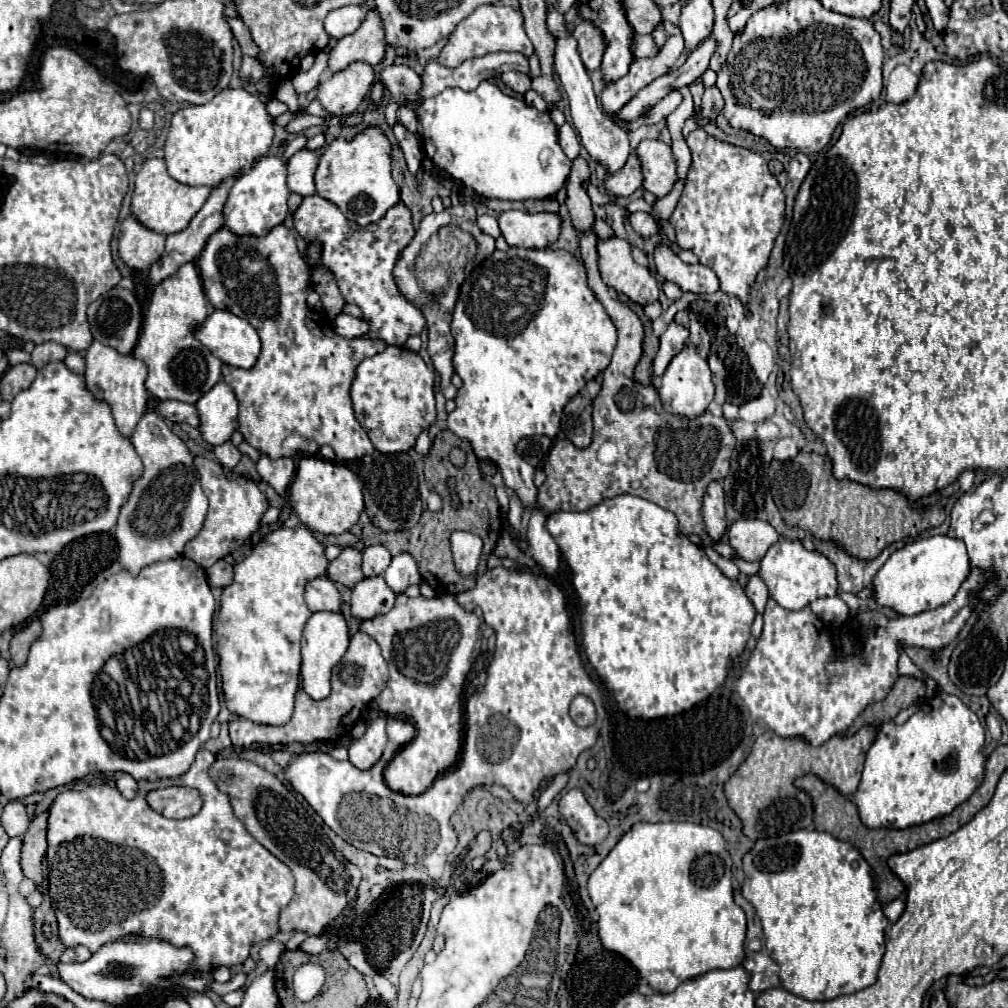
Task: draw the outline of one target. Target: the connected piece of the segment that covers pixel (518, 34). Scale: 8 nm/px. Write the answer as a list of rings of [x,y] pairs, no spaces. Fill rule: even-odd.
[[[488,3],[484,7],[478,7],[472,15],[468,15],[468,19],[462,19],[456,25],[456,31],[452,31],[448,43],[442,47],[436,61],[444,67],[458,67],[462,61],[470,57],[484,57],[496,51],[508,51],[508,53],[514,51],[514,53],[522,53],[524,57],[530,57],[534,53],[532,43],[524,31],[524,17],[520,15],[520,9],[514,9],[510,5]]]

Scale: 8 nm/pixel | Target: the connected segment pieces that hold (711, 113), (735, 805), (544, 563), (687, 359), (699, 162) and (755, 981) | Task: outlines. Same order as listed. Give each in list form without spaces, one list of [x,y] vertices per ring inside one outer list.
[[[716,85],[706,87],[704,97],[702,97],[702,111],[698,113],[698,121],[700,121],[700,123],[714,121],[716,115],[722,111],[722,107],[724,107],[724,99],[722,99],[718,87],[716,87]]]
[[[864,725],[858,733],[850,737],[834,735],[820,747],[814,747],[800,737],[784,739],[774,731],[766,731],[764,735],[760,735],[754,743],[752,753],[746,757],[746,761],[738,767],[738,771],[728,779],[724,787],[730,807],[744,823],[744,833],[750,839],[760,839],[784,835],[796,829],[812,829],[812,801],[802,789],[794,785],[794,779],[806,773],[816,773],[826,783],[840,789],[842,795],[852,795],[858,789],[864,767],[866,751],[862,745],[870,747],[876,739],[876,733],[878,727]]]
[[[534,511],[528,523],[528,543],[534,561],[544,569],[546,575],[554,575],[558,569],[558,545],[544,527],[544,517]]]
[[[684,347],[668,365],[668,369],[662,375],[662,385],[658,389],[660,399],[664,403],[666,411],[672,411],[672,415],[684,415],[688,419],[696,419],[700,417],[712,397],[714,397],[714,383],[712,383],[712,375],[710,375],[710,367],[706,363],[706,359],[700,357],[696,347]]]
[[[702,127],[692,131],[686,137],[686,143],[692,151],[692,165],[686,177],[682,197],[674,213],[670,215],[670,225],[676,231],[678,247],[692,251],[702,265],[710,267],[720,279],[720,289],[730,297],[738,297],[744,303],[746,317],[750,317],[752,283],[758,271],[764,269],[764,265],[768,263],[774,239],[784,223],[784,191],[778,185],[776,177],[770,173],[764,157],[756,151],[718,141]]]
[[[762,947],[760,953],[746,951],[746,957],[742,961],[742,967],[750,973],[750,989],[754,993],[762,993],[766,989],[780,985],[780,967],[778,963],[768,955],[768,951]]]

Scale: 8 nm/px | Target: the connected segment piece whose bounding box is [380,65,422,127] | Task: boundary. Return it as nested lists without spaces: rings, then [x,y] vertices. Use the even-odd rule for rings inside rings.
[[[390,65],[380,73],[380,81],[390,91],[392,101],[385,107],[386,122],[391,127],[397,121],[397,110],[404,101],[420,104],[422,77],[408,65]]]

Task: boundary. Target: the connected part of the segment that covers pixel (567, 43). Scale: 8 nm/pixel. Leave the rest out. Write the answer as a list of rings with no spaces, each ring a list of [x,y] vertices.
[[[558,11],[548,13],[548,29],[556,39],[556,71],[560,75],[560,83],[568,95],[570,101],[570,111],[572,111],[572,119],[574,119],[574,127],[580,133],[580,141],[586,147],[586,151],[590,153],[590,157],[598,163],[602,163],[606,167],[608,173],[616,173],[618,169],[624,167],[628,155],[630,155],[630,147],[628,147],[628,133],[626,129],[618,127],[614,121],[608,121],[604,111],[598,107],[598,101],[594,97],[592,91],[592,83],[588,79],[586,67],[576,51],[576,41],[574,37],[564,29],[564,15],[560,15]]]

